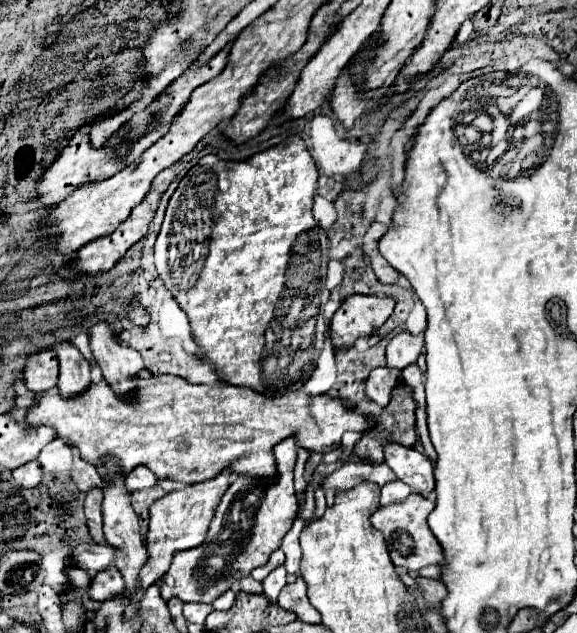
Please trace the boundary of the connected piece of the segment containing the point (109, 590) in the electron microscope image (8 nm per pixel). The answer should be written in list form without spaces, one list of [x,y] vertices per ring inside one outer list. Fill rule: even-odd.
[[[110,566],[106,570],[100,570],[98,574],[92,574],[90,590],[88,590],[92,600],[104,602],[122,592],[124,592],[124,584],[122,584],[122,574],[118,572],[118,568]]]

